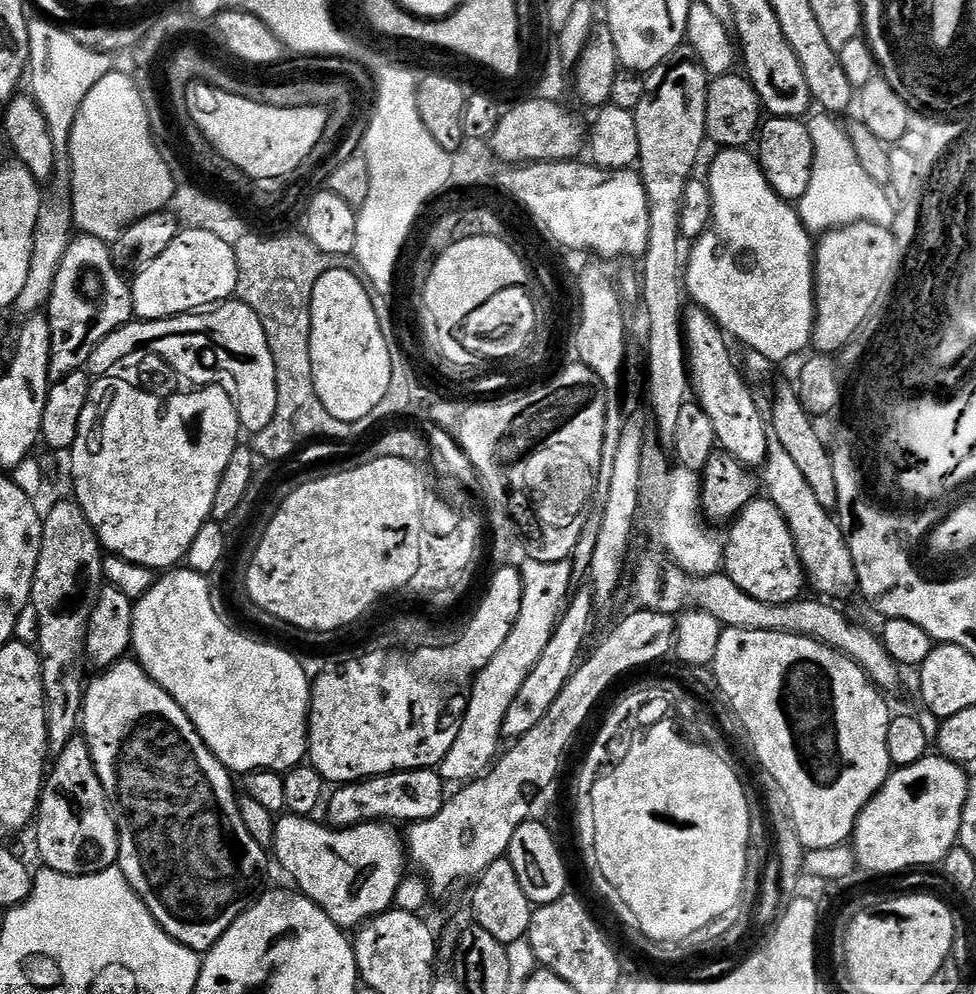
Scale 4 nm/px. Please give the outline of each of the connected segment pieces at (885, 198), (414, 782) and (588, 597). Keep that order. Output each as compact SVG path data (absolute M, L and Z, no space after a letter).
M828 114L819 115L816 117L813 115L807 121L810 138L813 139L813 172L810 174L810 184L806 189L806 194L802 195L798 201L800 221L812 234L823 234L834 228L845 228L848 224L858 222L870 222L883 228L891 228L897 209L893 197L883 185L874 182L874 178L866 174L866 170L862 170L862 162L850 142L847 131L843 127L840 129L840 124L836 121L839 119Z
M412 769L393 772L382 776L369 777L337 787L326 802L325 819L331 827L351 828L356 824L379 820L404 820L403 823L416 823L428 820L442 808L446 799L445 781L435 769Z
M580 587L571 593L560 621L556 623L556 629L550 642L546 642L546 650L542 650L542 658L538 658L538 666L534 666L534 670L530 670L526 682L522 682L522 690L518 690L514 702L510 702L510 710L506 710L504 736L507 739L510 738L509 741L519 740L527 732L534 730L534 726L538 726L538 722L542 722L542 718L546 718L550 706L554 706L554 698L558 698L558 694L562 694L562 686L566 686L566 682L581 663L582 653L585 651L584 643L587 642L588 631L592 628L594 601L591 587L578 588Z

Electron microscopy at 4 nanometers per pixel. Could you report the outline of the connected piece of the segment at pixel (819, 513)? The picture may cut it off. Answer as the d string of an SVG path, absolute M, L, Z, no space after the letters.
M765 419L763 425L767 436L767 458L762 466L762 471L764 471L762 482L763 485L765 482L768 486L769 500L782 513L784 521L787 522L811 589L813 586L818 591L815 593L826 598L846 596L851 591L854 592L859 587L857 561L855 556L850 554L849 547L846 546L839 521L829 509L822 506L811 487L807 485L806 478L791 460L790 454L779 441L778 434L774 434L772 420Z

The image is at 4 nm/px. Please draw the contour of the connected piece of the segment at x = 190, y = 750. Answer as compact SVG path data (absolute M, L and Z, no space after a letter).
M135 659L119 660L116 664L111 664L109 668L103 669L97 676L100 677L89 688L87 685L82 692L82 736L92 755L98 778L104 787L108 807L112 810L112 817L116 820L116 829L120 839L118 867L130 882L133 890L146 902L150 914L154 914L154 918L160 923L162 930L166 930L166 934L170 934L170 938L182 942L182 946L186 946L190 950L207 954L219 942L222 934L226 934L229 926L244 913L244 909L257 899L258 893L261 891L260 859L266 852L265 845L250 838L246 826L242 826L238 796L237 793L232 793L233 777L224 767L224 763L205 746L198 730L194 730L190 718L186 718L182 706L178 706L178 702L174 702L174 698L170 698L170 694L166 694L166 690L162 690L162 686L153 682Z

